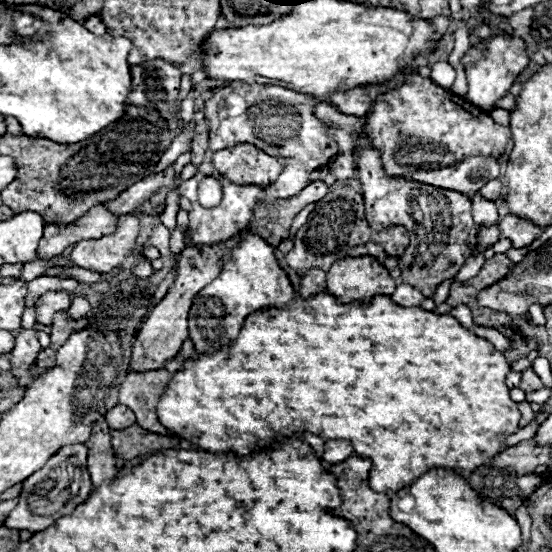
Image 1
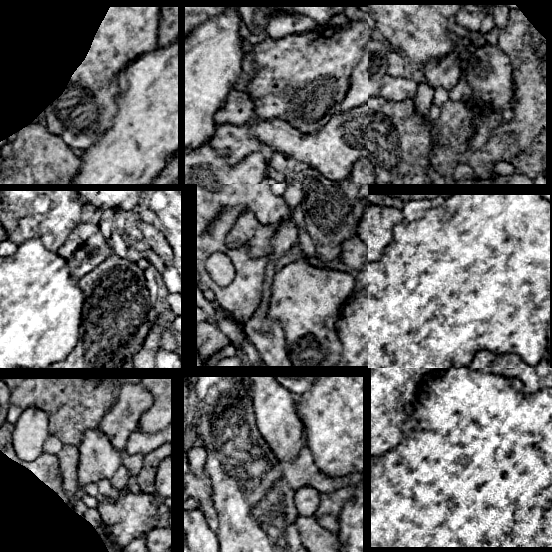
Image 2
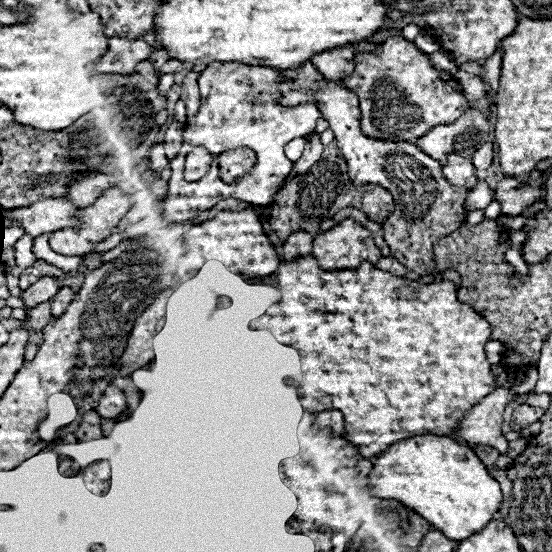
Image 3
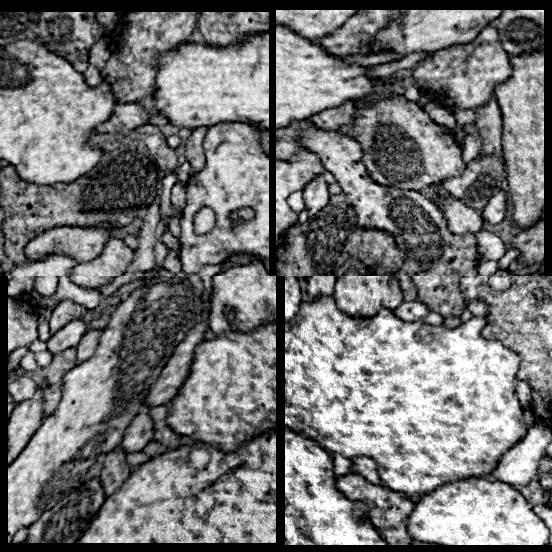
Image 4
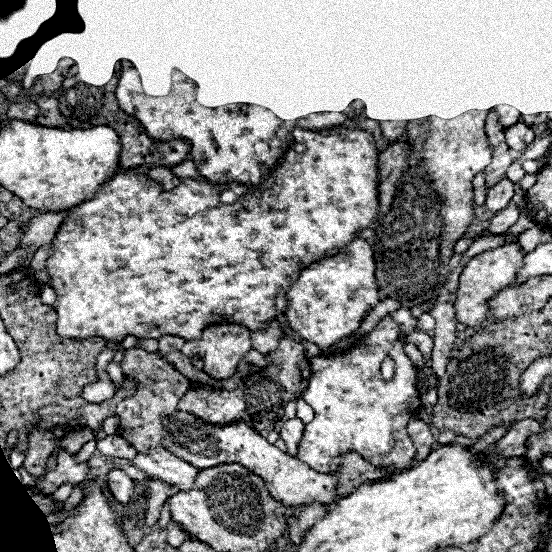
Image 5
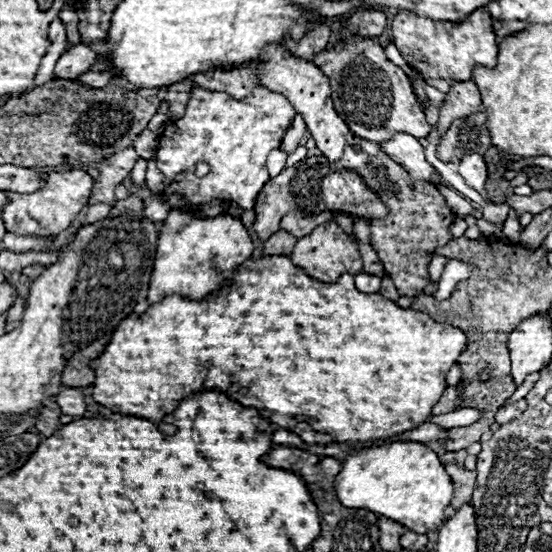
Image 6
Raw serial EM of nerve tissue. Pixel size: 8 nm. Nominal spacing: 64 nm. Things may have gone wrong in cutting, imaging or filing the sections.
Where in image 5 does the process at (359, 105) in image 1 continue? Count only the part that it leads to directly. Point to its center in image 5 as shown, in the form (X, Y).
(299, 522)

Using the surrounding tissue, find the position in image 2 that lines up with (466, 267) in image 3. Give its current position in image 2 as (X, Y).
(464, 151)

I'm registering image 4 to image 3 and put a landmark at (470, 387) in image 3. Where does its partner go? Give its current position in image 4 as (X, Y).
(508, 428)

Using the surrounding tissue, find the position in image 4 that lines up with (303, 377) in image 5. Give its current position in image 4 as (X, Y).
(285, 238)

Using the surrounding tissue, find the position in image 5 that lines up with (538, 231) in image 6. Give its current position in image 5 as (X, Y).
(37, 453)

